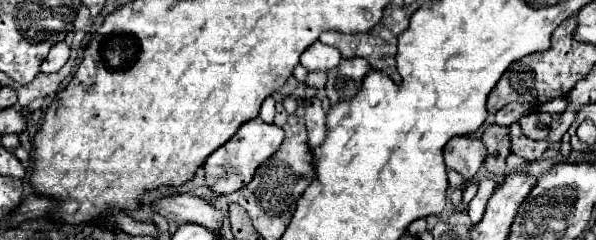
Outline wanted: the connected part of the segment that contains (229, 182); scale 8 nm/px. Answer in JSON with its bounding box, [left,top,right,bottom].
[205,118,283,196]

